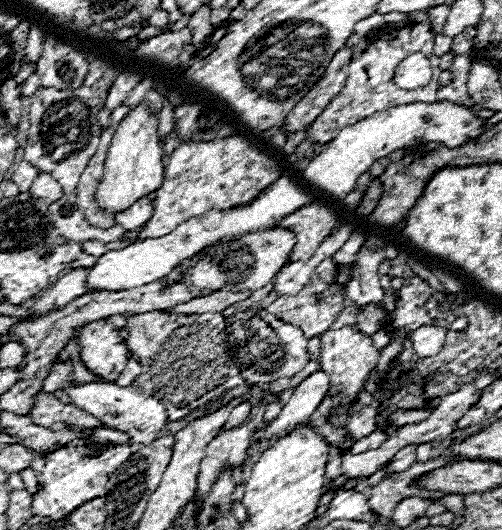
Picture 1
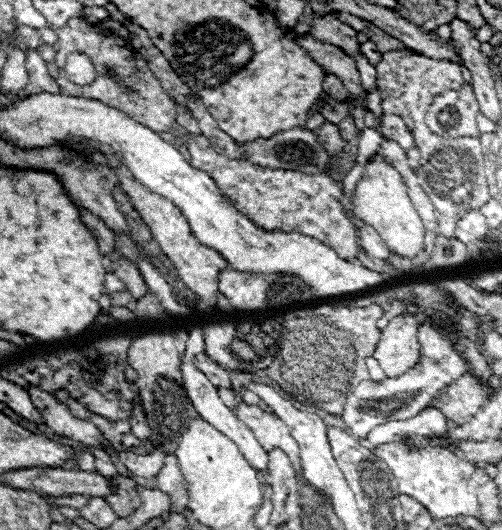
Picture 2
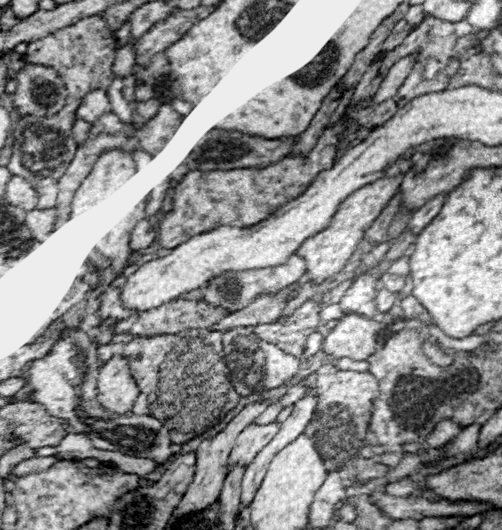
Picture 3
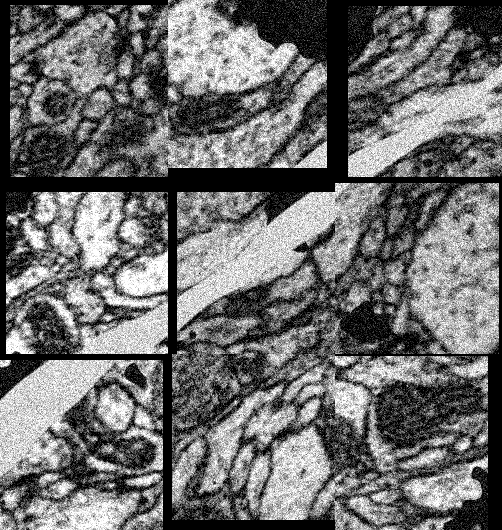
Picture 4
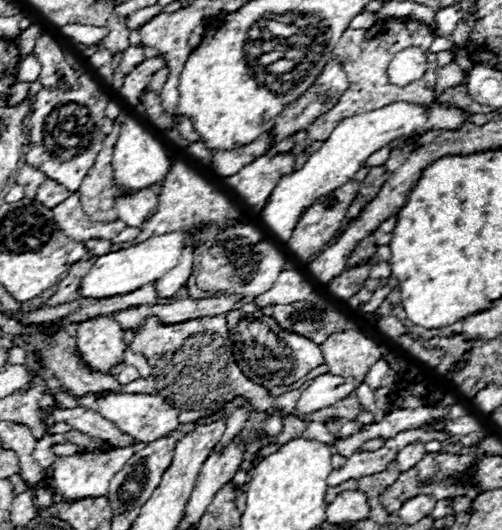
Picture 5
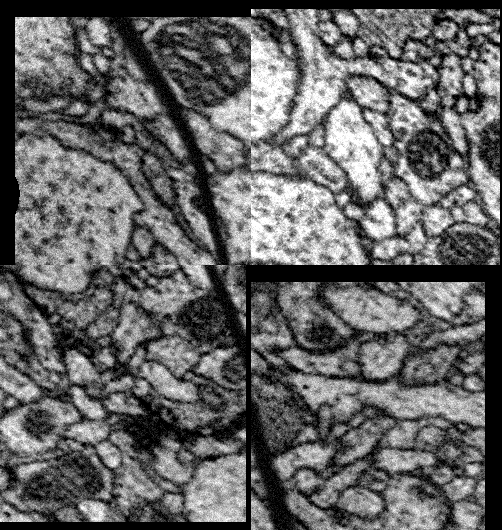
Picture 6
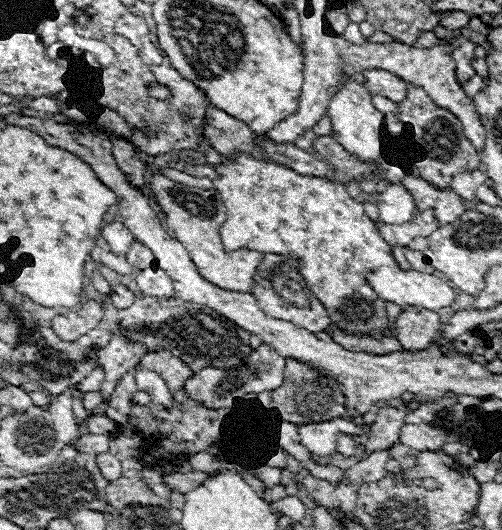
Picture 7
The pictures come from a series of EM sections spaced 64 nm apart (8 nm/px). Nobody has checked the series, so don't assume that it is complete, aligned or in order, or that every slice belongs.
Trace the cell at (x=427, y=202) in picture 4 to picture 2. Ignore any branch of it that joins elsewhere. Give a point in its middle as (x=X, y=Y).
(x=106, y=238)

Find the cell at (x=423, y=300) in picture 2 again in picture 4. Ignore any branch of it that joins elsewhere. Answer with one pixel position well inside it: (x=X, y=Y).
(x=217, y=330)

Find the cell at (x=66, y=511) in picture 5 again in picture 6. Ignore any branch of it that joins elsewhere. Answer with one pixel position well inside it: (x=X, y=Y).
(x=416, y=513)

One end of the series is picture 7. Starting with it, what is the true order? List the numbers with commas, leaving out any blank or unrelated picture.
7, 6, 5, 1, 2, 3, 4

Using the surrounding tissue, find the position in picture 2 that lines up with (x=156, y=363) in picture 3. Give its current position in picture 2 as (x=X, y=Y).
(x=355, y=330)

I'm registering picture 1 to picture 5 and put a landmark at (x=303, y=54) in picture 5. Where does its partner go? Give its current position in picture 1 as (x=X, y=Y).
(x=305, y=57)

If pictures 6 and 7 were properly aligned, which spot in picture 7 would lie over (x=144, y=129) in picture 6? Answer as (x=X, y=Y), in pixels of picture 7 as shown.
(x=110, y=122)

